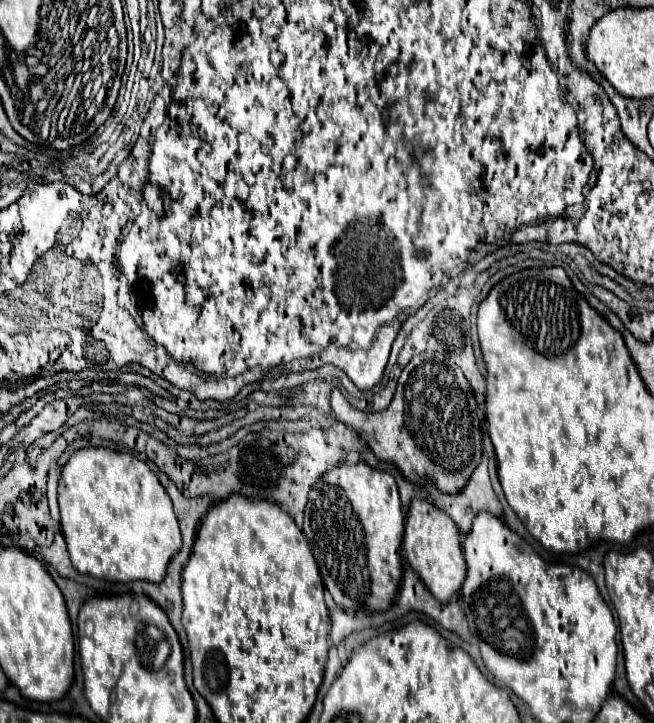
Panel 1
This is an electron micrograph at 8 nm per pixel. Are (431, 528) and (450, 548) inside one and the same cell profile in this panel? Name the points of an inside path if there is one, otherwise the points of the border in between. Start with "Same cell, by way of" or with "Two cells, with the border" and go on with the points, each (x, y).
Same cell, by way of (442, 537)

